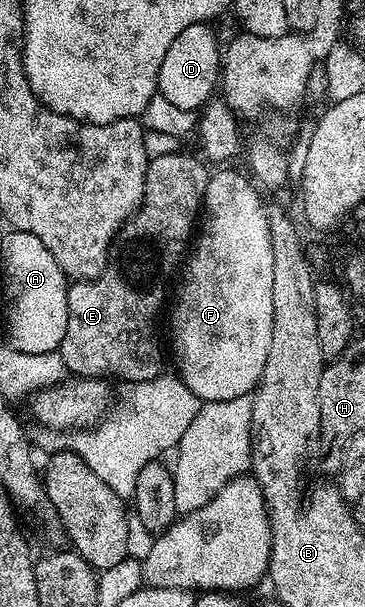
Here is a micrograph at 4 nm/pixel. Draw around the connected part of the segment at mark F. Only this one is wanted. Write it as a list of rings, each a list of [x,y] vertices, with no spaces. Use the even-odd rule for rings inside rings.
[[[218,168],[211,173],[210,179],[208,180],[208,188],[206,189],[206,200],[204,203],[204,222],[206,218],[206,231],[199,233],[197,237],[193,239],[192,249],[189,251],[188,257],[184,262],[184,269],[181,271],[182,283],[178,286],[178,295],[174,298],[174,307],[170,310],[170,342],[174,345],[174,354],[178,357],[178,369],[176,369],[176,374],[182,379],[184,384],[188,386],[196,394],[198,398],[202,400],[203,403],[210,401],[224,401],[233,400],[237,397],[244,397],[249,395],[251,391],[257,387],[258,381],[262,378],[262,373],[264,372],[264,364],[268,360],[268,348],[272,344],[272,324],[274,323],[274,309],[272,308],[272,236],[270,235],[270,229],[268,228],[268,210],[267,207],[262,207],[262,198],[258,195],[260,193],[259,187],[255,185],[253,181],[245,173],[241,174],[238,170],[222,170],[226,168]]]

